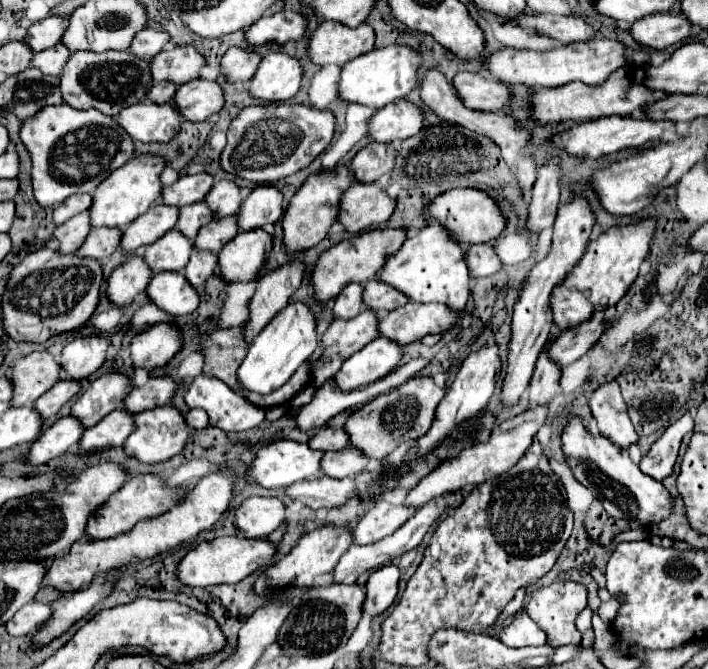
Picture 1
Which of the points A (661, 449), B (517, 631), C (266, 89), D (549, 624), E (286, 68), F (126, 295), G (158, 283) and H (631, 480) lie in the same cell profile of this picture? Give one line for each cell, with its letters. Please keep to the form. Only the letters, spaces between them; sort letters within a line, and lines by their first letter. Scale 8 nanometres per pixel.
A
B
C E
D
F
G
H

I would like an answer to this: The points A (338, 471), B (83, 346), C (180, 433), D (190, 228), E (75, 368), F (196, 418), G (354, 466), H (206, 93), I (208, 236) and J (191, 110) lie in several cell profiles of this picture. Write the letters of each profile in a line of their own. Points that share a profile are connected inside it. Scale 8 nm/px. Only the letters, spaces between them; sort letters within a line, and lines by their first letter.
A G
B E
C
D
F
H J
I

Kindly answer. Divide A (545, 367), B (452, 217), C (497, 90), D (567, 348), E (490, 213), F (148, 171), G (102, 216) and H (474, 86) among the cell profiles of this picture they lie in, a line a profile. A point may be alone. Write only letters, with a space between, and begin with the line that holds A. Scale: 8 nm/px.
A
B E
C H
D
F G

